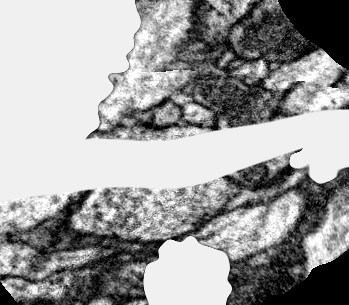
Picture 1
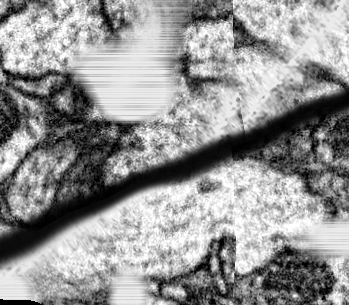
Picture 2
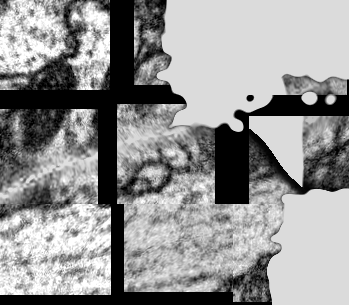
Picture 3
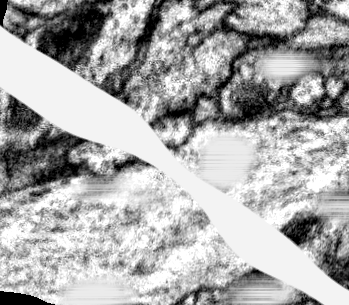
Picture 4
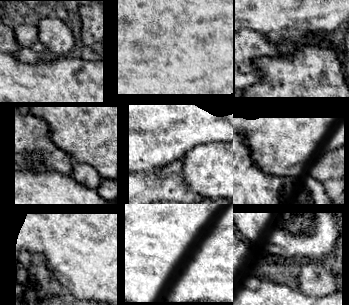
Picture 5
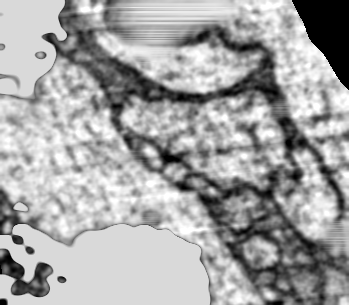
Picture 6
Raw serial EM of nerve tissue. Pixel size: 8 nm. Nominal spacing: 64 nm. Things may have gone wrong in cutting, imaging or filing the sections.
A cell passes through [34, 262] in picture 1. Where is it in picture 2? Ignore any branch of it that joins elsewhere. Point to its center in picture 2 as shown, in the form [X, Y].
[33, 192]

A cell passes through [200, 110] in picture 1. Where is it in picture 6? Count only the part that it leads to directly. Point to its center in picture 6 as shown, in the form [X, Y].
[176, 172]

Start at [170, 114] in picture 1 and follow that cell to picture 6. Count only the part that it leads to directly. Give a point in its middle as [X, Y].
[153, 157]

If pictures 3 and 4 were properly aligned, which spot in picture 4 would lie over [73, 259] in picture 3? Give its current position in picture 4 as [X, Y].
[78, 231]

